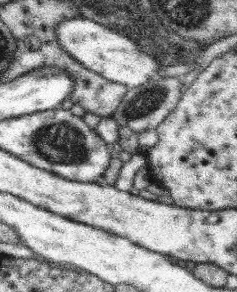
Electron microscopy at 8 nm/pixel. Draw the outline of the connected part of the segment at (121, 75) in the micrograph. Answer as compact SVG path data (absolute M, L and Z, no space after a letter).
M75 17L65 19L56 28L56 43L64 48L81 66L87 67L108 81L120 83L127 88L140 87L149 81L156 81L163 63L152 54L142 51L132 39L120 32L112 31L96 21Z

